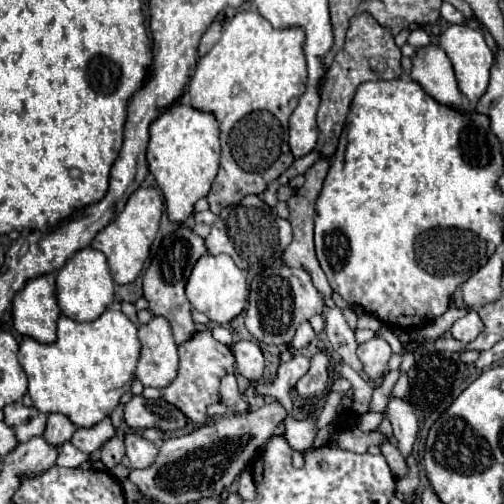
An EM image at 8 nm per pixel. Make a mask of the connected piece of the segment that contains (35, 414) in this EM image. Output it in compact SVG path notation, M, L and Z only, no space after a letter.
M22 401L4 407L4 423L14 431L20 443L36 435L42 435L46 429L46 419L48 419L46 413L38 411L36 407L24 407Z

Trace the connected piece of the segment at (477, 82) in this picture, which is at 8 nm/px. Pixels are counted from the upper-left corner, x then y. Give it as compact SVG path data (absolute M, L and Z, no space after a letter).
M450 25L442 35L440 35L440 49L444 49L444 53L448 55L448 59L452 61L456 79L458 79L458 87L462 91L462 95L470 101L476 103L484 91L488 89L488 79L490 79L490 67L494 63L494 55L488 49L484 37L480 31L468 27L468 25Z

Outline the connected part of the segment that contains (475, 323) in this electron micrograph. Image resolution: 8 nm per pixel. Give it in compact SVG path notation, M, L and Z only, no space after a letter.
M470 311L470 313L466 313L462 319L458 319L458 321L452 325L450 335L452 335L456 341L470 343L470 341L474 341L474 339L480 335L482 329L484 329L482 319L478 317L476 311Z

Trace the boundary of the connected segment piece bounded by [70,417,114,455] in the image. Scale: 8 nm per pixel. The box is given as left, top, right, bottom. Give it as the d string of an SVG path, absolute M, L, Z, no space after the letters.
M108 417L106 421L100 421L98 425L76 429L76 433L72 435L70 443L72 443L76 449L80 449L80 451L84 451L84 453L90 455L92 451L100 449L112 435L114 435L114 425L112 425L112 421L110 421L110 417Z

